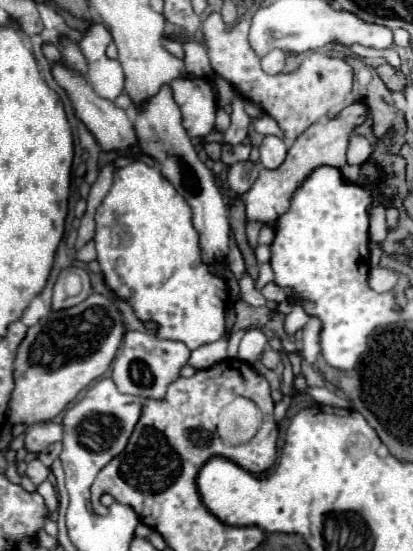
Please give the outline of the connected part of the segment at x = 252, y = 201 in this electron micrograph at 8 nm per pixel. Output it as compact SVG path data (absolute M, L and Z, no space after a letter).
M360 99L360 101L352 101L350 105L346 105L336 117L328 119L324 125L322 125L322 121L310 125L292 143L286 161L276 171L270 171L270 169L260 171L260 177L256 179L256 183L252 185L252 189L244 197L248 221L276 221L278 217L282 217L290 209L292 193L300 187L300 181L304 181L304 177L308 177L308 173L312 173L312 169L318 169L320 165L332 165L336 169L344 167L346 165L346 147L350 143L350 135L368 117L370 117L370 109Z

